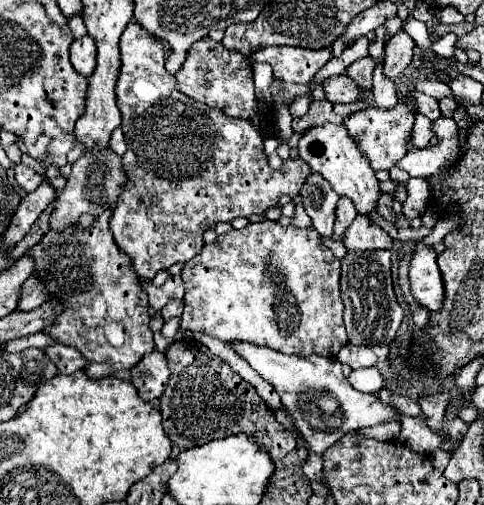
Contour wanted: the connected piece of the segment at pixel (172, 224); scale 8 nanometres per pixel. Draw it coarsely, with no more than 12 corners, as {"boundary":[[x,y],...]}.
{"boundary":[[135,20],[111,216],[139,278],[295,198],[243,118],[195,102]]}

